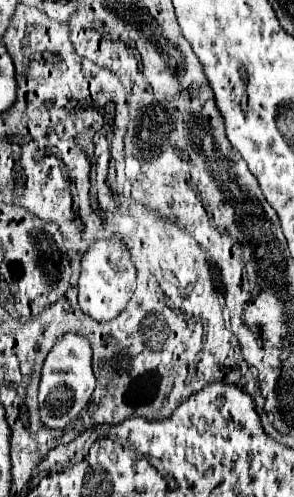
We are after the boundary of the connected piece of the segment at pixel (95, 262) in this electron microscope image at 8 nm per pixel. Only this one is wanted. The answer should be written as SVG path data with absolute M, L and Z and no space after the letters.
M113 239L95 241L81 259L81 275L79 275L81 311L93 317L95 321L111 321L129 303L135 291L135 277L137 277L137 269L131 263L129 251L121 241L113 241Z

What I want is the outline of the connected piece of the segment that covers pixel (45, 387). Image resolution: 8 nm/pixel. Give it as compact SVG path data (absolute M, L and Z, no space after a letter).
M71 333L61 337L55 343L55 347L49 351L45 365L43 365L43 375L41 375L41 385L39 385L41 421L47 427L63 429L89 403L93 389L95 389L95 375L91 369L91 345L89 345L89 341L81 335L71 335Z

